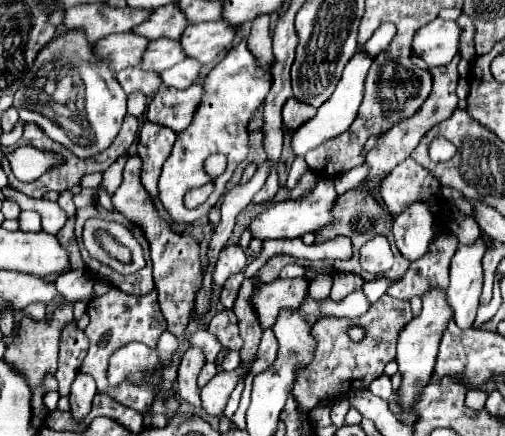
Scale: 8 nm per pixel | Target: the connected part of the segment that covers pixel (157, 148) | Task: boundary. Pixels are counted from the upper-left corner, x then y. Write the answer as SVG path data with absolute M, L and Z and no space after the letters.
M144 122L140 134L138 134L138 156L142 158L142 186L146 188L148 196L158 202L158 176L160 168L170 156L170 150L174 146L176 132L158 126L152 122Z

